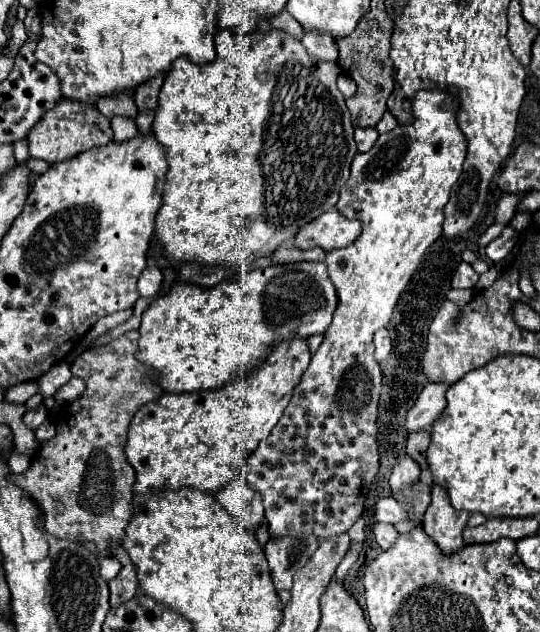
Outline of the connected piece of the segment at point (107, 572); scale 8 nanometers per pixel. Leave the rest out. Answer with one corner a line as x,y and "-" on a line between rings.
109,557
109,559
99,559
99,563
101,563
101,577
103,579
111,579
111,577
117,577
117,573
121,571
121,567
119,567
119,561
115,559
115,557

